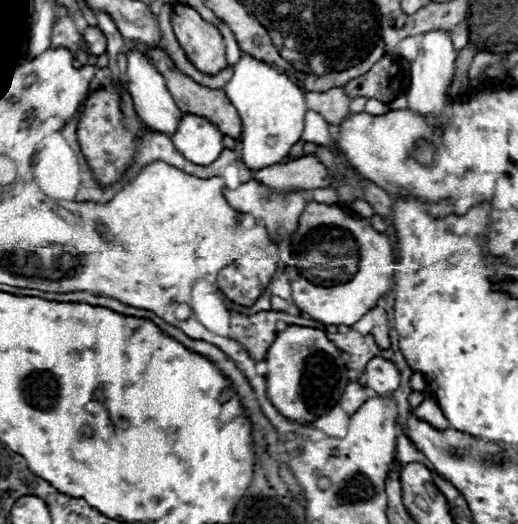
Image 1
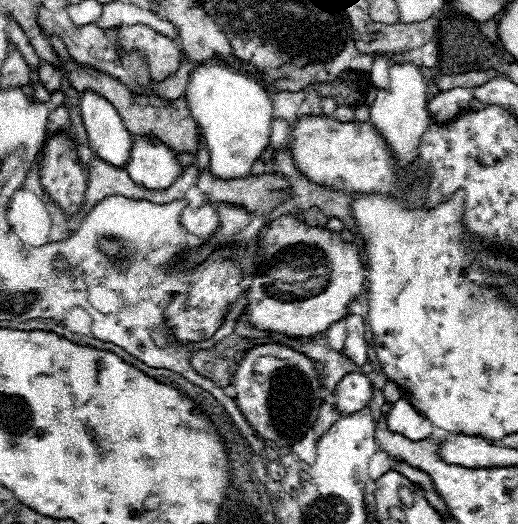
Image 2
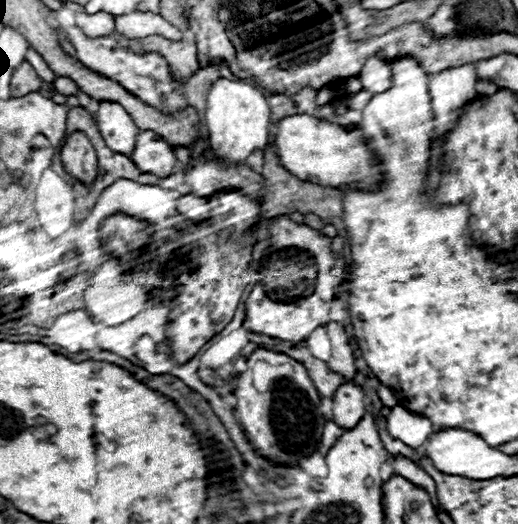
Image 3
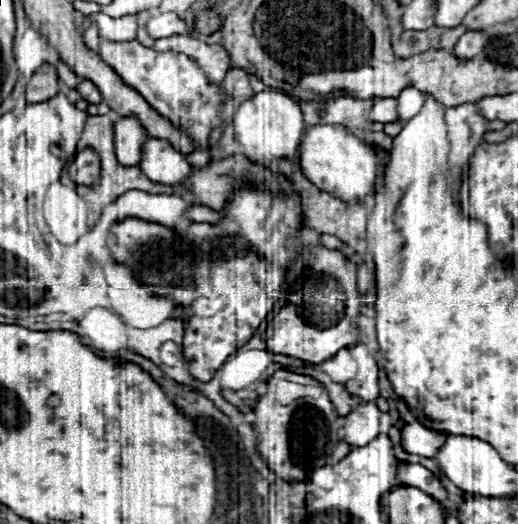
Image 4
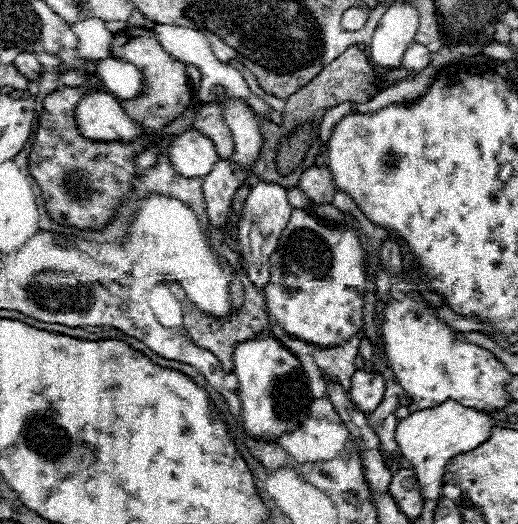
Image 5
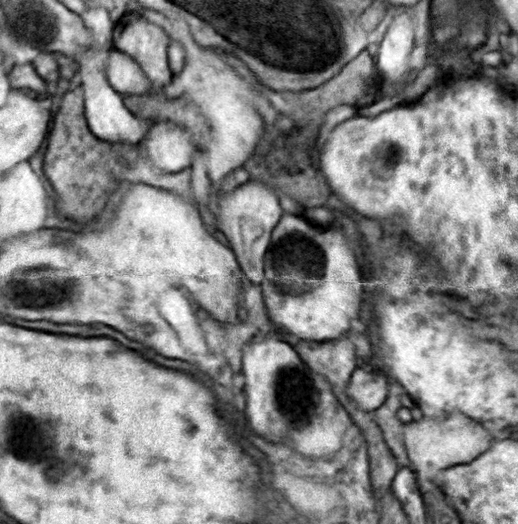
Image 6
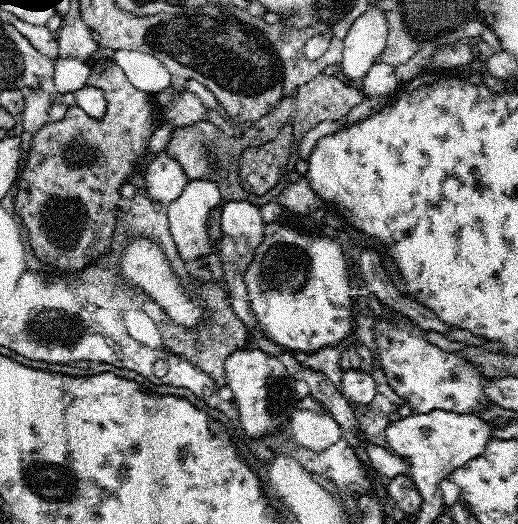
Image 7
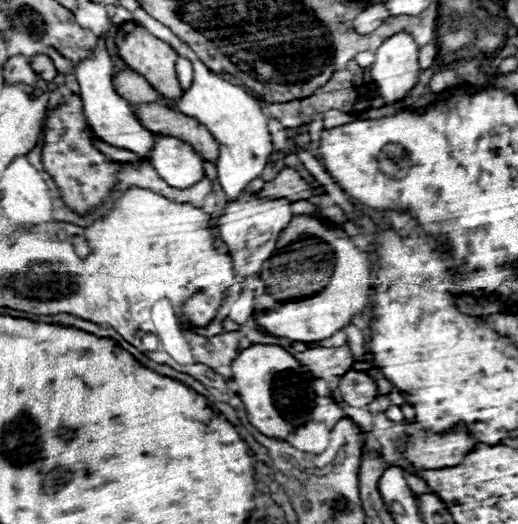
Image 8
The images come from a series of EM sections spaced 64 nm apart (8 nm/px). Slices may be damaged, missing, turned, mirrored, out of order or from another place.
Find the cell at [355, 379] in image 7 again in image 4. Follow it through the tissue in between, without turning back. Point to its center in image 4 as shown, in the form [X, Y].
[364, 425]

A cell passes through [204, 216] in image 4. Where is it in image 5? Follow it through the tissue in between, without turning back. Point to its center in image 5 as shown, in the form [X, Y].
[266, 212]

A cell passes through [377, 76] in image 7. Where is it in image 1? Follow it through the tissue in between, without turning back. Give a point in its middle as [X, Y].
[460, 35]

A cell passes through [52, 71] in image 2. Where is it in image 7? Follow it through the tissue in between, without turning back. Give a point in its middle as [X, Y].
[12, 99]

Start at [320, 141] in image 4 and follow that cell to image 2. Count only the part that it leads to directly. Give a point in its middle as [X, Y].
[348, 155]

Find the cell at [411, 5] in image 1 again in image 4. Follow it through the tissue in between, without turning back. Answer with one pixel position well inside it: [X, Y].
[420, 15]

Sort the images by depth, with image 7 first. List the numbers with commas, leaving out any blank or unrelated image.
7, 5, 6, 8, 1, 2, 3, 4

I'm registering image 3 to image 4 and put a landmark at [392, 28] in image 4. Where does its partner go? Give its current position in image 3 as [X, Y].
[353, 9]

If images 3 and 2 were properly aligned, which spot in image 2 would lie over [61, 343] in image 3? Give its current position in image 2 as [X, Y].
[64, 331]

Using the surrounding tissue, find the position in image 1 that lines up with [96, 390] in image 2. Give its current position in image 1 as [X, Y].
[122, 366]

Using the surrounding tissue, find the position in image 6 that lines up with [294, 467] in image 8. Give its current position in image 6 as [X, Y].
[297, 475]

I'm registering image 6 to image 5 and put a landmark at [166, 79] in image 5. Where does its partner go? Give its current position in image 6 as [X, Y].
[152, 65]

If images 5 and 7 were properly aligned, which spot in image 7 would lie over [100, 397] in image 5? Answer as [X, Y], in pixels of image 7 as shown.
[92, 430]

